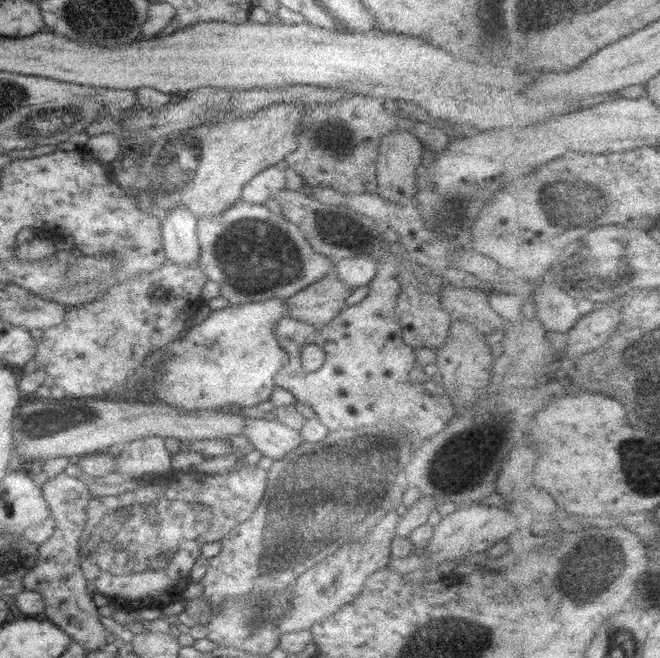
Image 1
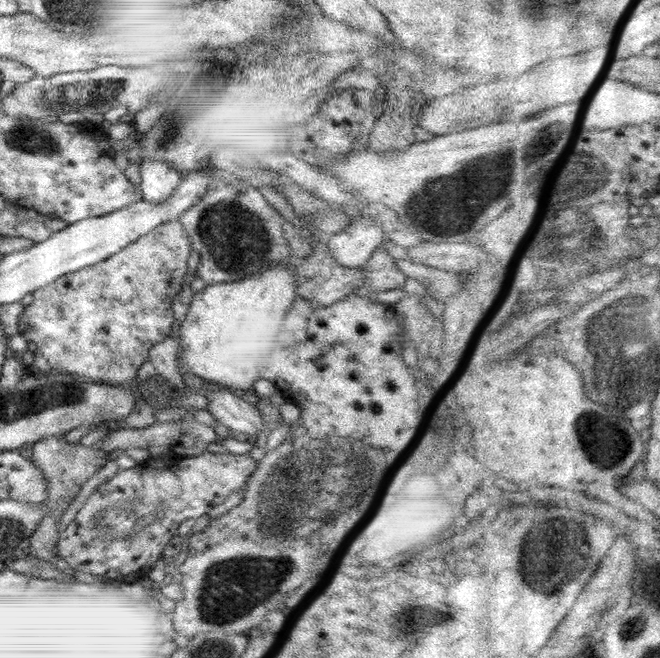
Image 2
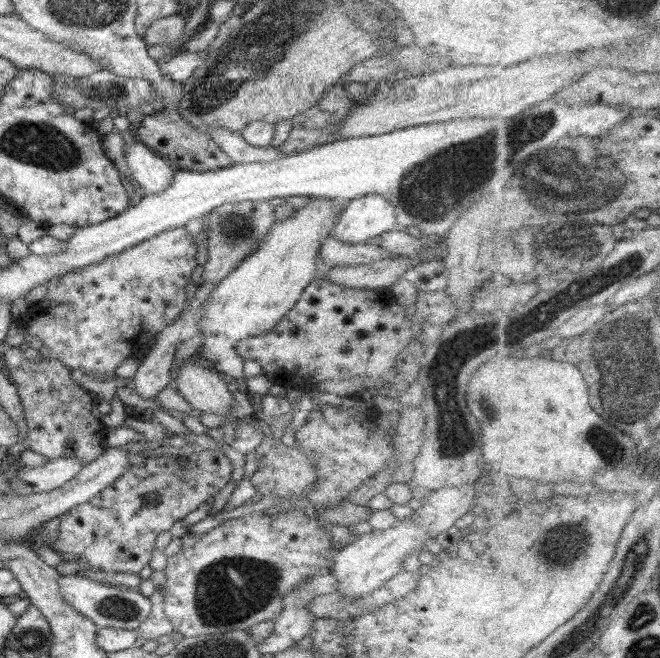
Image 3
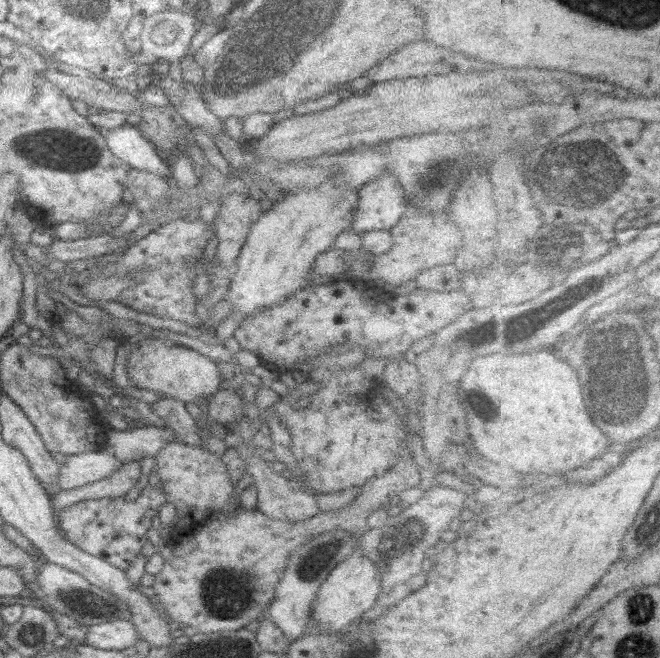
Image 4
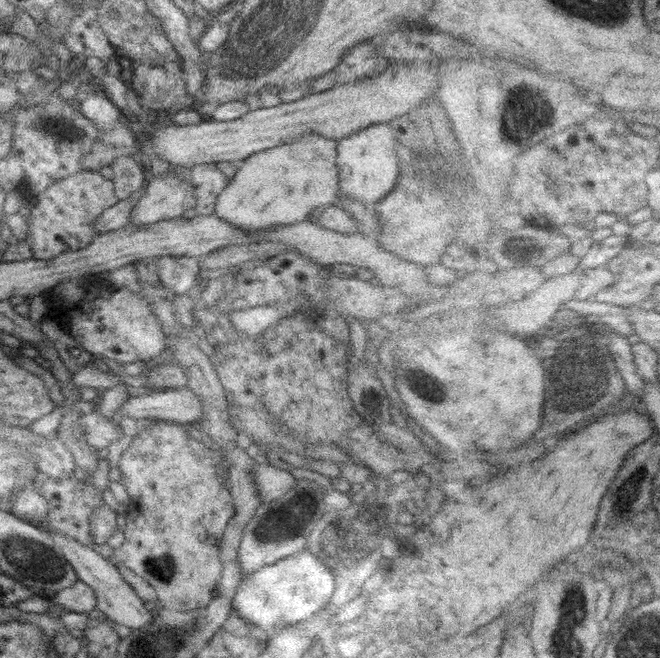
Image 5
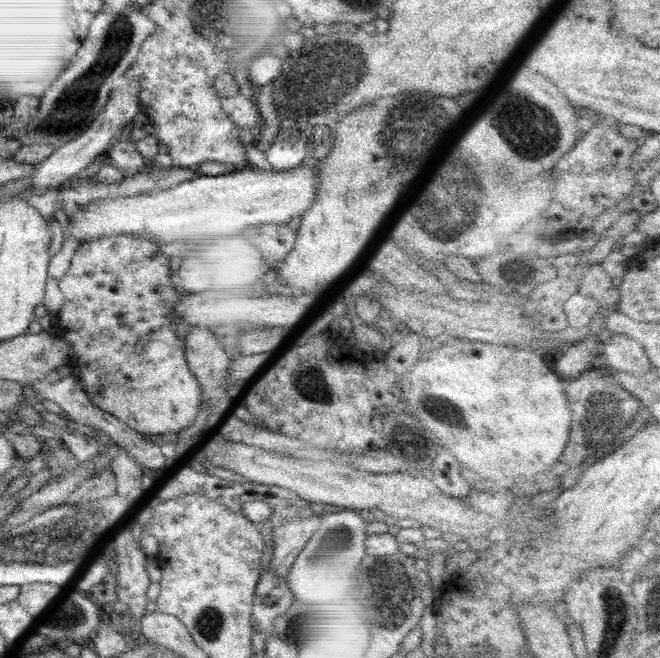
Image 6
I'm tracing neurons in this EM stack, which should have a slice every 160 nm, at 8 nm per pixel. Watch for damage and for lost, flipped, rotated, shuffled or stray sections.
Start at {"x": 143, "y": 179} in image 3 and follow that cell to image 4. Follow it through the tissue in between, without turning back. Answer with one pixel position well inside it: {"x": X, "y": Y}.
{"x": 125, "y": 142}

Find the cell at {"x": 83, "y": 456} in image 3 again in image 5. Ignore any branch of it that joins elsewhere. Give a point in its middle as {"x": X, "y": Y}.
{"x": 7, "y": 394}

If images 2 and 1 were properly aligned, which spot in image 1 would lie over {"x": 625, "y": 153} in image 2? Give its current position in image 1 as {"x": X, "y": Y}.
{"x": 646, "y": 177}

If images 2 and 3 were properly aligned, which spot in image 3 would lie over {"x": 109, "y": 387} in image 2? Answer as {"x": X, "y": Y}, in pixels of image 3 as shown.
{"x": 103, "y": 385}

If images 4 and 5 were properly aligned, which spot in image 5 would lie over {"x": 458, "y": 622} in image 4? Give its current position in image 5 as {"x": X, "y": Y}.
{"x": 423, "y": 610}

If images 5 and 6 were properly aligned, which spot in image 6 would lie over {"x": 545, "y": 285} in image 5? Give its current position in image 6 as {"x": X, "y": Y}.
{"x": 565, "y": 308}

